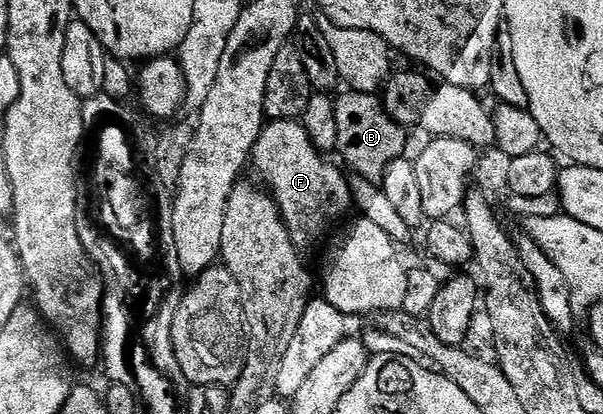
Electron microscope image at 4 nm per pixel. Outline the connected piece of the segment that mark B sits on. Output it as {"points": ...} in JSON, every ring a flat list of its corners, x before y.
{"points":[[346,92,335,100,337,129,339,129,338,153,349,165,357,168,366,179,379,180,393,160,404,157,407,138,404,127,387,112,380,95]]}

